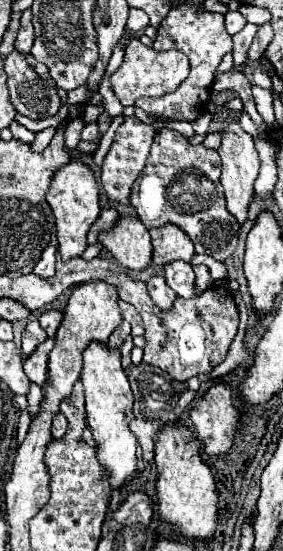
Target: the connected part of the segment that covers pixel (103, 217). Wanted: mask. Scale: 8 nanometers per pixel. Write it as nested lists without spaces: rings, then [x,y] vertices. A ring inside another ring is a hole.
[[[108,208],[108,210],[102,210],[98,220],[94,222],[94,226],[90,228],[90,234],[88,234],[88,244],[96,244],[98,242],[98,236],[104,232],[104,230],[110,230],[116,226],[120,214],[114,210],[114,208]]]

